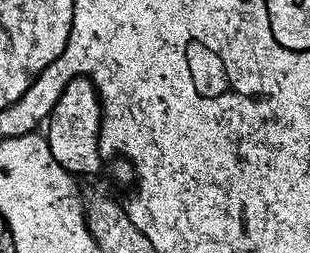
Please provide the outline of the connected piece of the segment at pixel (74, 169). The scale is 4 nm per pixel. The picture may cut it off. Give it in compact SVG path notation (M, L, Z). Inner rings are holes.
M74 77L54 105L46 121L44 135L52 151L54 162L75 176L96 173L104 160L99 152L99 128L102 106L90 78Z

